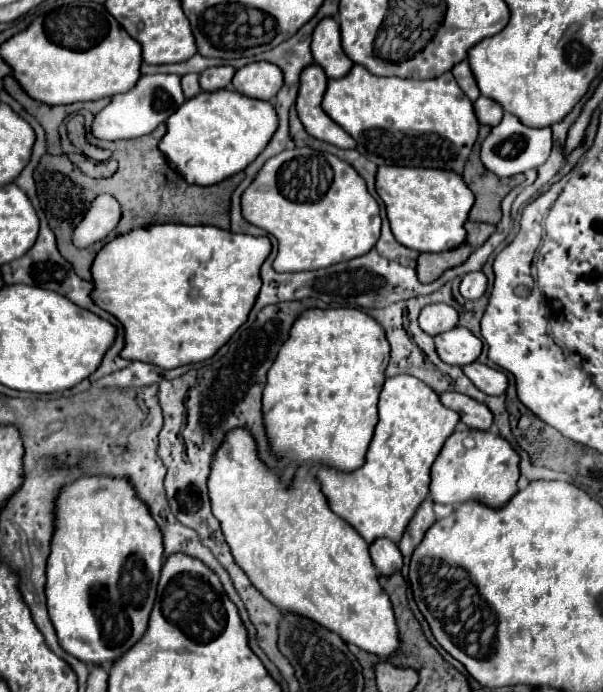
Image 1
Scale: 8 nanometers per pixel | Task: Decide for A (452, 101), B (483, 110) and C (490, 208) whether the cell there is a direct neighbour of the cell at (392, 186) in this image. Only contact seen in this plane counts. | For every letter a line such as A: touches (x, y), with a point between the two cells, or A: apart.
A: touches (421, 167)
B: apart
C: touches (472, 194)

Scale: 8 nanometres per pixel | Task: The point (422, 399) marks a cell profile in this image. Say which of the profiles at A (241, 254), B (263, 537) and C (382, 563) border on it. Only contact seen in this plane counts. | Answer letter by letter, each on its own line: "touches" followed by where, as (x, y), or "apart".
A: apart
B: touches (336, 513)
C: touches (384, 539)

